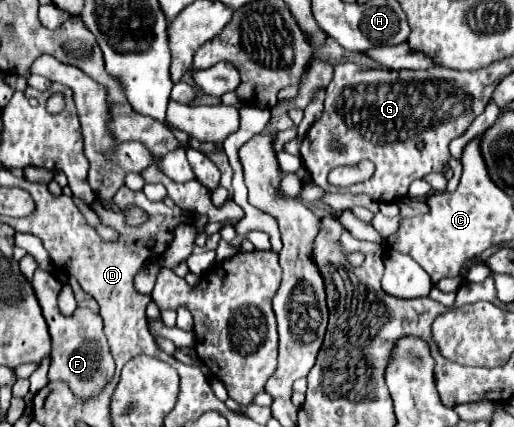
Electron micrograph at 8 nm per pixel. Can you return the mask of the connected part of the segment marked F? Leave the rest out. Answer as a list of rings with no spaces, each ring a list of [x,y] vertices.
[[[41,268],[35,270],[33,290],[35,290],[37,302],[43,310],[45,322],[49,326],[51,340],[53,340],[49,380],[65,382],[71,388],[71,392],[81,400],[99,396],[115,374],[115,362],[113,362],[113,356],[109,352],[109,346],[107,346],[107,340],[103,334],[101,316],[93,314],[89,308],[77,308],[71,316],[63,316],[57,306],[57,294],[61,290],[61,282],[57,280],[57,276],[53,276],[51,272],[45,272]]]

